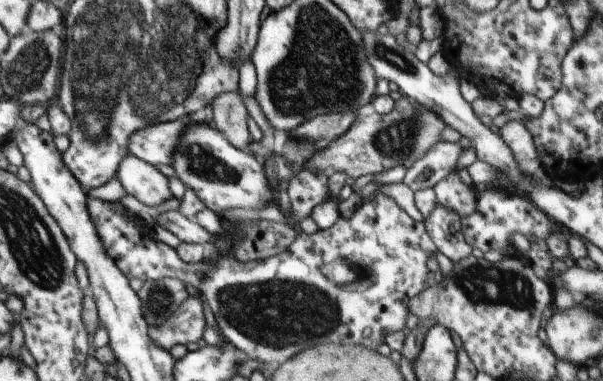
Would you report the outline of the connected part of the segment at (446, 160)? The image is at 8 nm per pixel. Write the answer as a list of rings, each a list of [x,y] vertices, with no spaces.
[[[438,141],[408,169],[403,181],[414,192],[435,187],[454,172],[463,147],[459,143]]]

